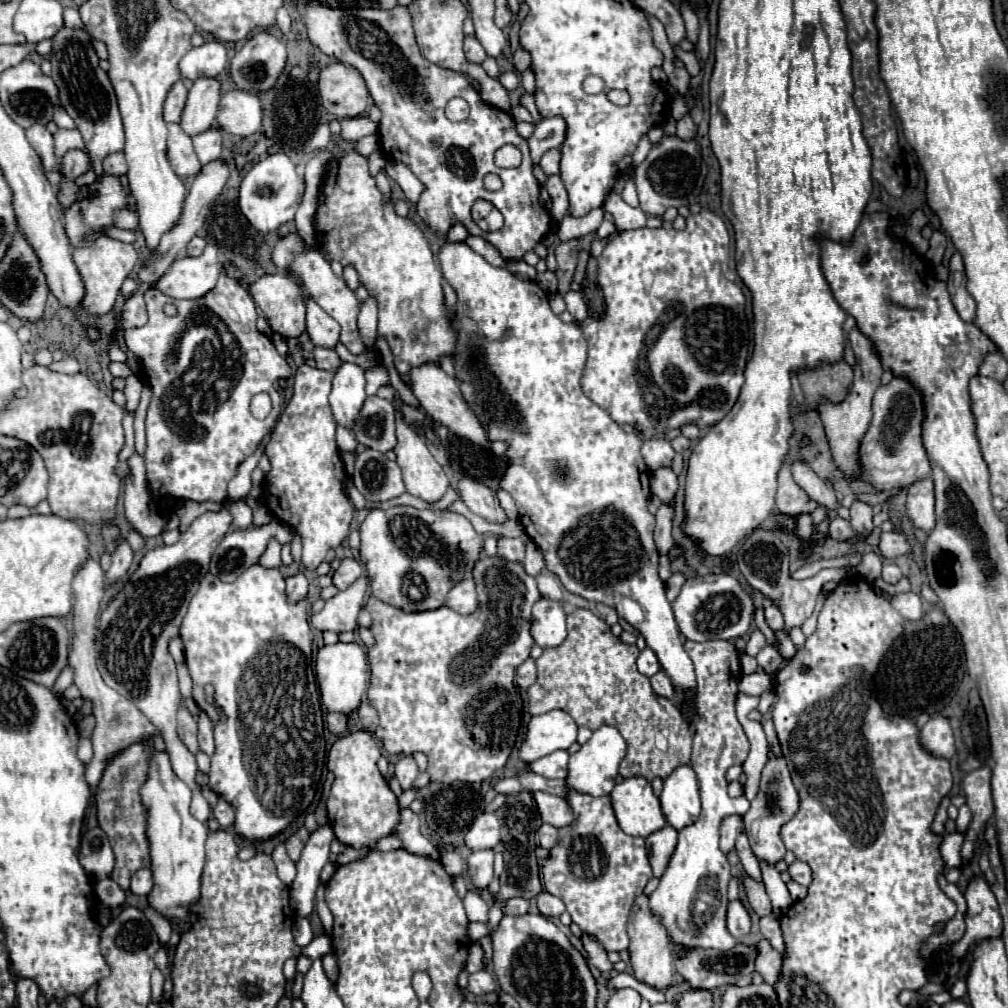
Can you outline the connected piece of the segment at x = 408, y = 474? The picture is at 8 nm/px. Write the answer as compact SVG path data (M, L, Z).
M395 409L395 419L397 419L397 445L395 445L395 455L397 455L397 465L401 467L403 471L403 483L407 487L407 493L423 499L423 501L429 501L429 503L435 503L439 501L447 487L449 487L449 481L443 473L443 467L433 459L433 455L429 453L427 445L421 441L421 437L413 431L413 427L403 419L403 413L399 409Z

